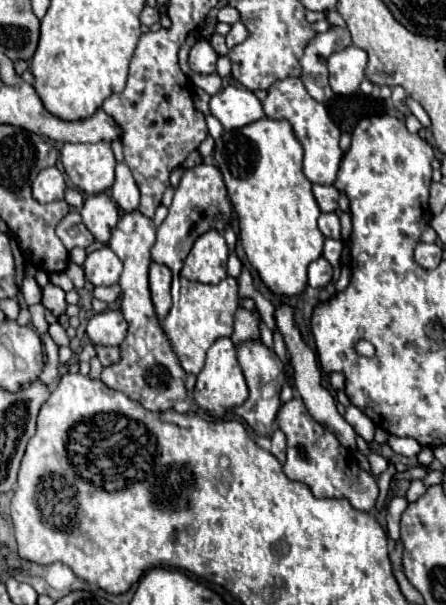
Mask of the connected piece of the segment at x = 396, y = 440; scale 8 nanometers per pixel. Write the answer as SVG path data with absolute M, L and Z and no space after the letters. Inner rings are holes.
M390 435L390 447L400 453L400 455L406 455L406 457L412 457L412 455L418 455L420 453L420 445L414 441L414 439L408 439L408 437L396 437L396 435Z

